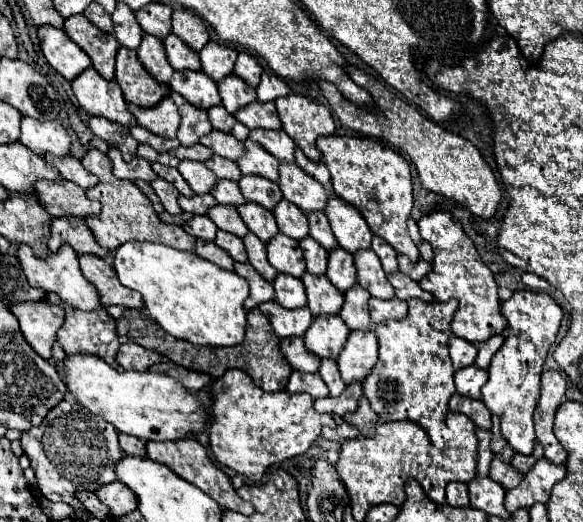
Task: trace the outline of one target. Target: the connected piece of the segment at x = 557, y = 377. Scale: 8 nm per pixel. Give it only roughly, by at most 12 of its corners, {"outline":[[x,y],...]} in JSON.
{"outline":[[559,371],[541,375],[535,409],[537,441],[551,463],[567,453],[553,433],[553,417],[565,397]]}

